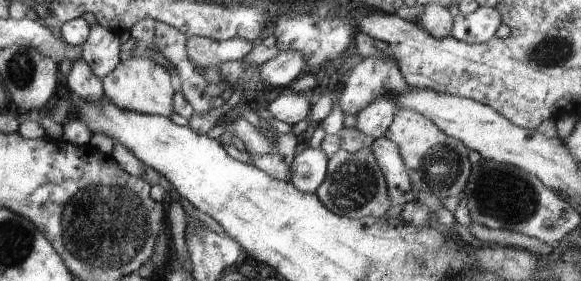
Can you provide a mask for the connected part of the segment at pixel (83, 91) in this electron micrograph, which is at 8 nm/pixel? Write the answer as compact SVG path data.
M82 59L71 62L70 71L66 75L66 84L69 90L78 97L94 102L106 101L103 79L98 78L88 63Z

